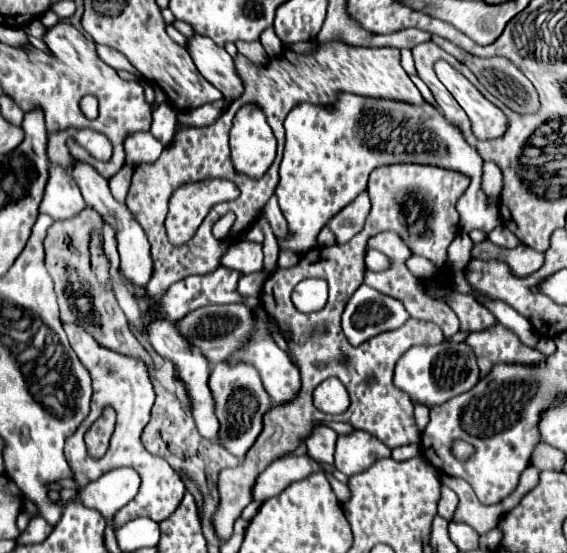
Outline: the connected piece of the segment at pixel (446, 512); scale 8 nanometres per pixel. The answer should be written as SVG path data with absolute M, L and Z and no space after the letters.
M442 486L440 500L438 500L438 514L450 522L454 510L456 510L456 494L448 486Z

